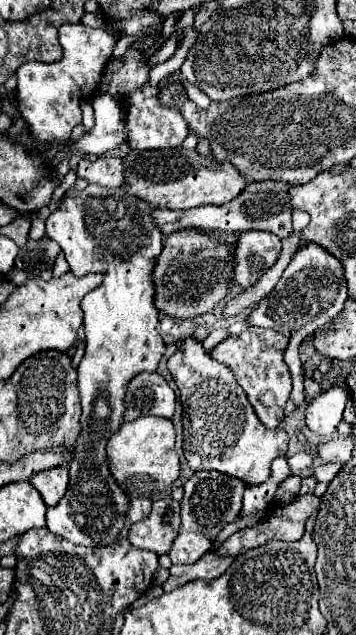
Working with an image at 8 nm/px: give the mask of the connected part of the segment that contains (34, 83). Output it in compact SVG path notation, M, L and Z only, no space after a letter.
M82 22L78 24L62 24L60 26L60 46L62 46L62 58L52 62L52 64L44 64L44 62L26 62L20 66L20 70L16 72L18 76L18 96L20 96L20 114L28 124L28 132L32 138L36 138L40 144L66 144L70 138L70 132L74 126L78 126L82 122L82 112L80 112L80 100L88 98L90 94L96 94L96 86L102 78L102 70L106 66L106 62L112 56L112 48L116 44L116 40L104 30L104 28L90 28Z

